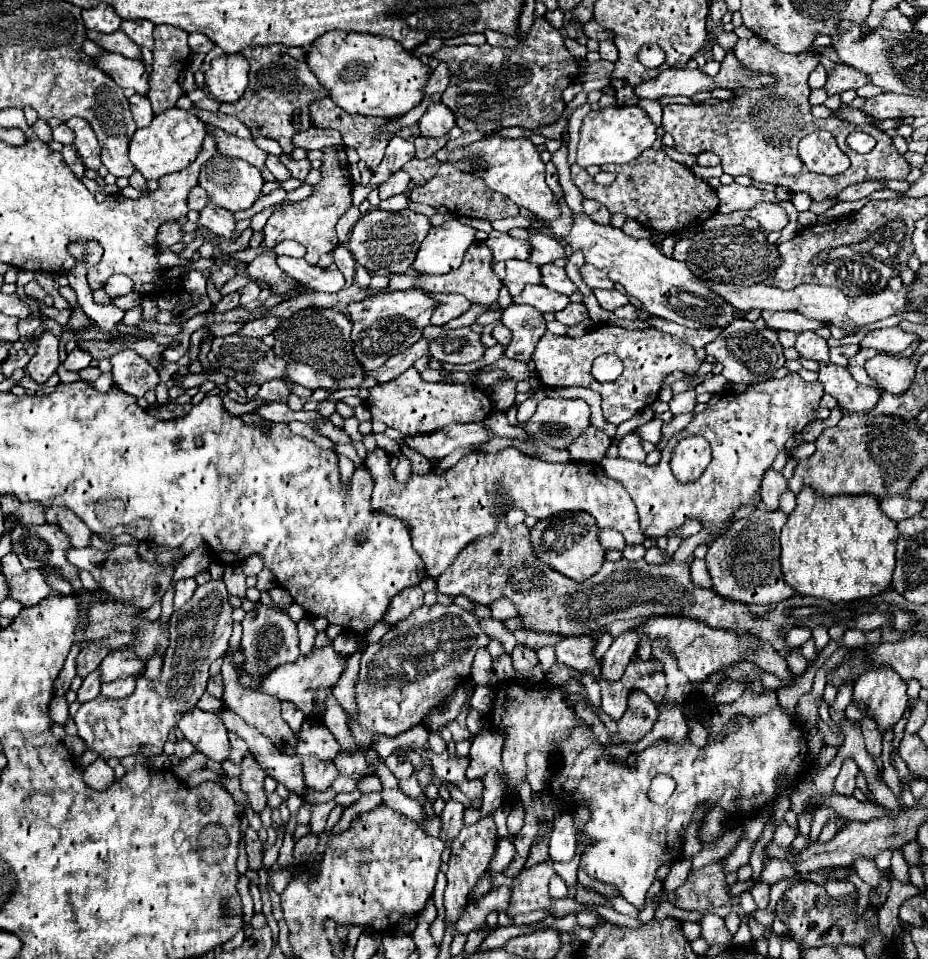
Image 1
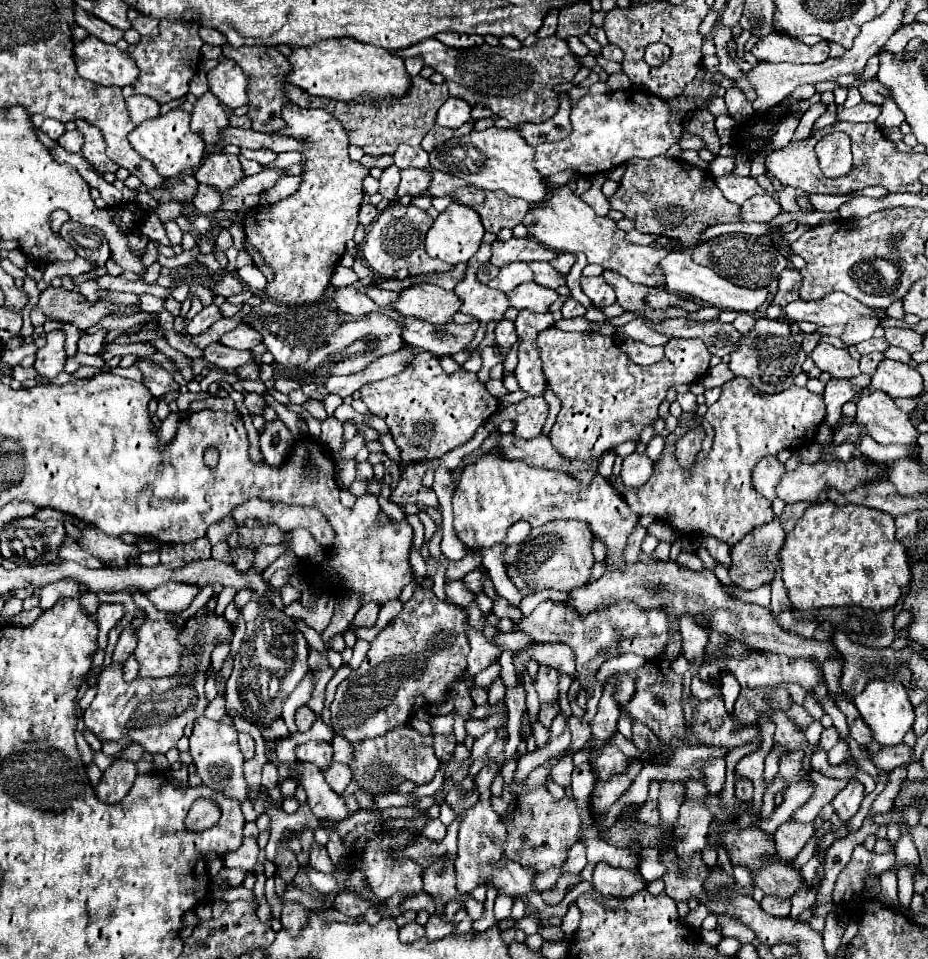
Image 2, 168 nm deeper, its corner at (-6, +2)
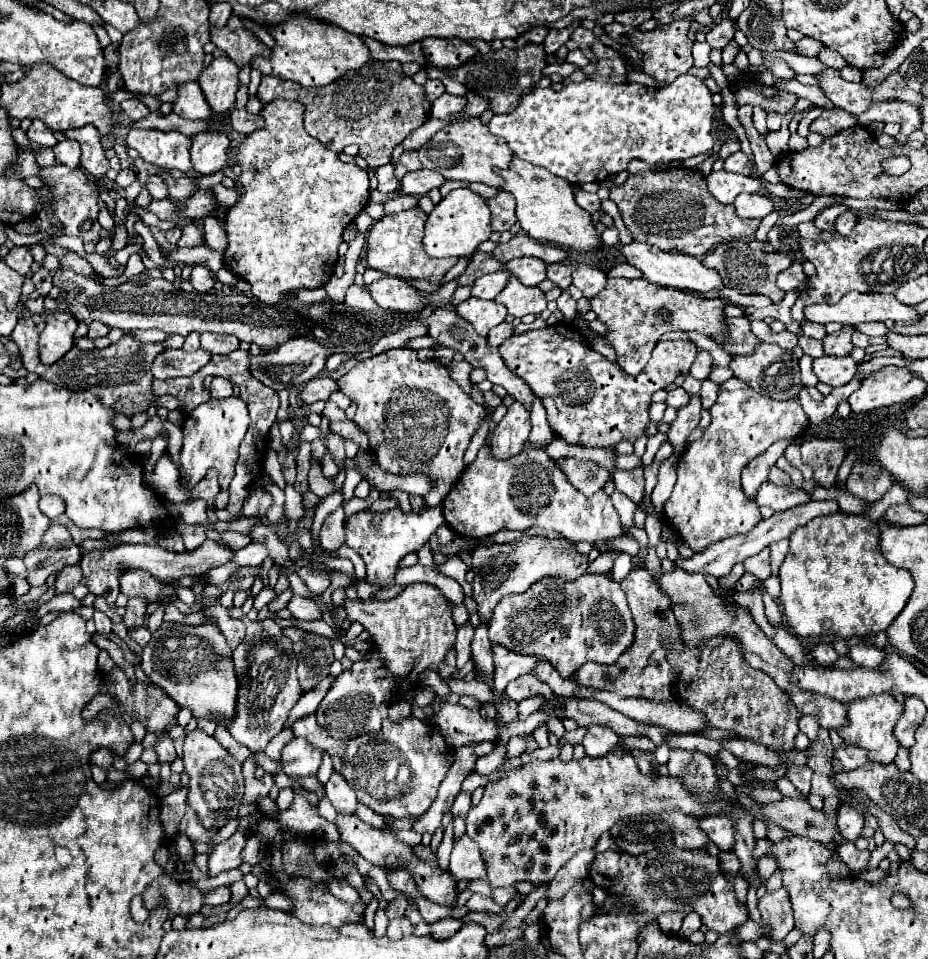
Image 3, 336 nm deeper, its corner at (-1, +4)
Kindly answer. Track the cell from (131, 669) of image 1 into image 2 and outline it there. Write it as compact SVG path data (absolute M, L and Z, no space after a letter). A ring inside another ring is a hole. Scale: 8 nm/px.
M145 621L137 629L139 645L135 649L135 657L141 665L139 677L175 677L181 675L181 655L183 655L183 645L179 643L179 635L183 631L183 625L175 625L169 621Z

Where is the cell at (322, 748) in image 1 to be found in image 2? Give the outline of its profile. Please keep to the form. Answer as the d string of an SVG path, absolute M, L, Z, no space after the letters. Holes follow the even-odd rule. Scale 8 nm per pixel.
M309 741L305 745L297 747L297 761L303 763L313 763L319 769L329 765L333 757L333 747L331 743L319 743L319 741Z

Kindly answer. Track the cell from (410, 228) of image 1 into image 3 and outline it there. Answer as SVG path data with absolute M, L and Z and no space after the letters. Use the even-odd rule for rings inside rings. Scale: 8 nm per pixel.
M420 207L396 213L396 215L384 215L380 221L376 221L368 231L368 245L366 245L366 265L370 269L382 271L392 277L400 279L426 279L430 283L438 283L442 275L456 265L456 259L434 259L424 253L422 249L422 231L424 231L426 213Z

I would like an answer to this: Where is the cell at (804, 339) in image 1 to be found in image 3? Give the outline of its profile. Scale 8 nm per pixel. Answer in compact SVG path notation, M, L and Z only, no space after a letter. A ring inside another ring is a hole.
M822 355L822 357L814 359L812 367L814 367L814 373L818 375L818 379L832 387L846 385L856 375L856 369L858 369L856 361L850 355L848 357Z

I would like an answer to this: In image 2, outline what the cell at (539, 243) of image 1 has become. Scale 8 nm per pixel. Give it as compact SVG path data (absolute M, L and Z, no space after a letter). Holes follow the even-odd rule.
M559 253L559 257L555 261L551 261L551 265L561 273L561 275L569 275L573 263L577 261L577 257L573 253Z

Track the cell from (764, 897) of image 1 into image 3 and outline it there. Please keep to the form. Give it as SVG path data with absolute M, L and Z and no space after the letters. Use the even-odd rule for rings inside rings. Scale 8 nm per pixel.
M784 887L774 893L766 893L758 901L758 909L762 913L764 923L772 927L772 941L782 941L794 927L790 897L786 895Z

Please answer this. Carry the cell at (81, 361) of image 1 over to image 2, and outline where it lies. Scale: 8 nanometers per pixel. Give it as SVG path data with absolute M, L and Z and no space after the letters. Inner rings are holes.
M97 331L93 335L89 335L89 333L83 335L79 339L79 351L81 353L89 353L89 355L97 355L101 351L101 347L103 347L105 335L107 335L107 331Z

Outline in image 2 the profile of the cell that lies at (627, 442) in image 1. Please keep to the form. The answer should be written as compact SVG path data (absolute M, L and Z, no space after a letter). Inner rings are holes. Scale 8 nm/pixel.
M631 453L629 457L623 459L623 469L621 469L621 479L627 489L639 489L647 483L647 479L653 473L653 461L647 455L637 455Z

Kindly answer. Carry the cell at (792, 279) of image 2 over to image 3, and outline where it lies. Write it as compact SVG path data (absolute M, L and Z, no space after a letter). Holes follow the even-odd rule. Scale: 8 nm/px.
M794 261L786 271L782 271L782 273L778 275L776 285L778 285L778 289L782 289L784 293L788 293L788 291L794 291L794 289L802 287L804 281L806 281L806 275L804 275L804 271L802 271L802 265L800 265L800 261Z

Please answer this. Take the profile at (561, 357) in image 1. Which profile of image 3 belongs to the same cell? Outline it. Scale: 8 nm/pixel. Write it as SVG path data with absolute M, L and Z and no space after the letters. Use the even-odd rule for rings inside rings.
M570 325L514 335L506 339L498 351L510 371L522 377L544 401L554 435L568 445L582 447L614 447L620 441L634 443L638 437L644 437L646 425L650 423L648 409L652 395L674 383L680 373L688 373L696 359L696 345L692 341L660 341L652 351L650 363L640 375L632 377L596 353L580 331Z

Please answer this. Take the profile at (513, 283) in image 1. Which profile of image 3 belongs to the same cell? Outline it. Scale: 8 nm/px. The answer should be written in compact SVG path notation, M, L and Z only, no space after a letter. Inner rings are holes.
M506 267L494 271L494 273L488 273L488 275L482 275L480 279L476 279L474 283L474 289L472 289L472 295L474 297L480 297L480 299L494 299L502 287L506 287L506 281L510 281L510 271L506 271Z

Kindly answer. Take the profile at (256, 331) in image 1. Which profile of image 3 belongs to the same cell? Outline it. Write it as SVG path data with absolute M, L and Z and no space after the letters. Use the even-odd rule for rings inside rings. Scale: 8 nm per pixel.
M202 333L202 349L206 349L212 355L226 355L240 347L240 341L234 339L234 335L210 335Z

